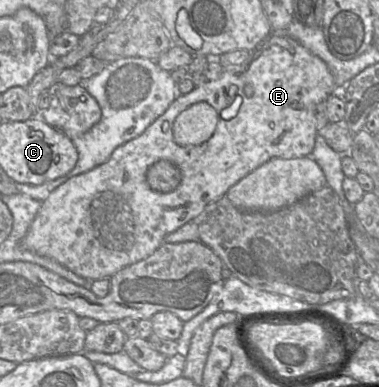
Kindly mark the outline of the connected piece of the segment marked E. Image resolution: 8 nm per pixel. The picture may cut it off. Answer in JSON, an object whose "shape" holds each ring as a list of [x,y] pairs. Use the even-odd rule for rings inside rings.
{"shape":[[[270,35],[265,41],[250,51],[248,59],[243,64],[233,68],[224,68],[221,75],[216,80],[207,81],[202,85],[194,87],[191,92],[179,95],[169,105],[166,111],[149,125],[142,134],[117,147],[106,162],[87,172],[71,177],[65,183],[54,189],[42,202],[39,212],[31,223],[27,234],[22,239],[22,246],[34,253],[56,260],[61,265],[87,280],[110,279],[121,269],[143,260],[154,253],[164,242],[165,237],[169,233],[174,232],[185,223],[191,221],[194,217],[199,215],[209,203],[226,195],[231,186],[262,164],[273,158],[292,159],[309,156],[315,147],[315,140],[318,134],[315,108],[320,102],[326,101],[327,98],[335,92],[339,92],[339,90],[336,87],[334,76],[322,59],[313,55],[297,40],[290,36]],[[236,96],[242,98],[242,104],[237,115],[230,120],[220,118],[219,114],[221,111],[228,107]],[[198,102],[207,102],[217,111],[218,123],[216,129],[211,138],[201,145],[180,146],[173,138],[174,121],[182,111]],[[164,122],[169,124],[168,130],[165,132],[162,130]]]}

